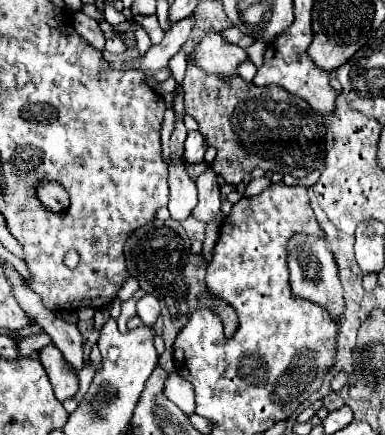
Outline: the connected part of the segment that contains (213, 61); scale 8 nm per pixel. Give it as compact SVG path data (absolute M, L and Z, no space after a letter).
M207 33L191 55L195 57L195 65L207 69L207 73L219 73L219 77L237 75L237 67L249 61L245 49L229 43L219 33Z

